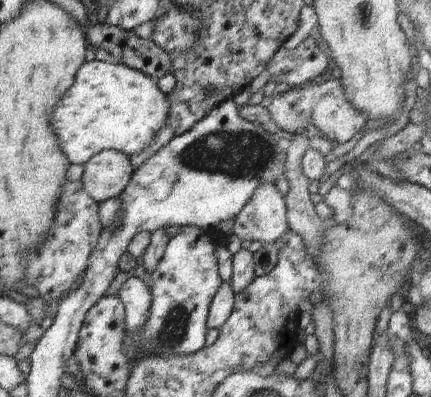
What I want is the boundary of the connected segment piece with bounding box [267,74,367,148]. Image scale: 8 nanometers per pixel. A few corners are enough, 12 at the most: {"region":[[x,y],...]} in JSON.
{"region":[[322,75],[272,97],[267,108],[289,134],[313,124],[347,148],[366,114],[340,79]]}

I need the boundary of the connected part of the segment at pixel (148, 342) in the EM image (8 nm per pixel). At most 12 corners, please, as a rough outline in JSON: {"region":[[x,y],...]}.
{"region":[[184,226],[153,272],[148,322],[124,354],[206,346],[220,245]]}

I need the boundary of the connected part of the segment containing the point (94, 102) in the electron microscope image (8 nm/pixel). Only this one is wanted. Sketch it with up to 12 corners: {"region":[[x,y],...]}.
{"region":[[92,60],[50,114],[70,164],[140,154],[166,124],[157,81]]}

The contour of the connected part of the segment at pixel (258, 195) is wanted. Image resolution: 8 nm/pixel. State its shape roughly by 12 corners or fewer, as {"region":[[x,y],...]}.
{"region":[[262,182],[236,216],[240,240],[278,242],[289,230],[285,197]]}

